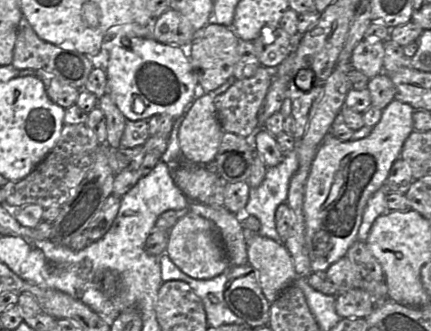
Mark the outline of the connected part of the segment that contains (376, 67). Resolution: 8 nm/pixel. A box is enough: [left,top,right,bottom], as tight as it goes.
[351,38,384,79]

